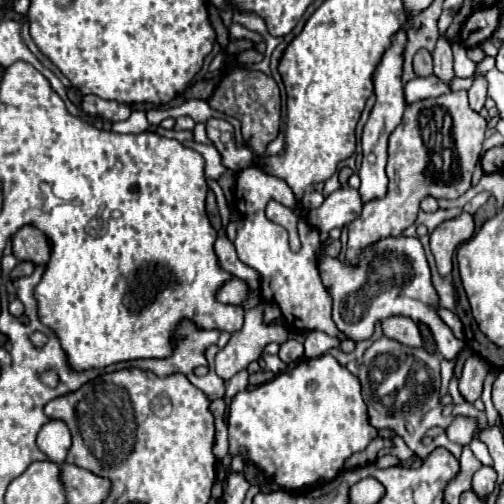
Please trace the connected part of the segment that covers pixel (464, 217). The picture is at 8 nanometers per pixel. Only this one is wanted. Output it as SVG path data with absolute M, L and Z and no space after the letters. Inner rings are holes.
M460 213L458 217L440 223L430 233L430 249L436 259L440 275L448 275L452 271L452 255L456 247L468 241L472 233L474 233L474 219L470 213Z

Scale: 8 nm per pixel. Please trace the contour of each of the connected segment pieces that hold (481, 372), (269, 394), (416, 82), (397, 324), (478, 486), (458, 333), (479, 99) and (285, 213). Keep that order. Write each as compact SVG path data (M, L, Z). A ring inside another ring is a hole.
M468 357L464 363L464 371L460 377L460 393L464 395L466 401L474 403L480 393L482 393L482 383L484 377L488 375L488 367L484 365L484 361L480 357Z
M328 353L314 359L302 359L272 381L252 391L246 389L238 393L232 399L228 413L230 455L240 453L246 461L258 465L266 475L274 477L274 481L288 491L302 489L320 479L332 481L342 471L344 461L352 453L366 449L366 445L376 435L378 431L368 425L368 413L360 395L358 379Z
M436 75L414 77L404 87L404 95L406 95L408 103L418 101L418 99L428 99L428 97L440 97L440 95L446 95L446 93L450 93L450 85L440 81Z
M390 317L382 323L384 335L406 347L422 347L422 335L418 325L408 317Z
M480 467L480 469L474 473L472 489L474 489L480 497L488 497L488 493L492 493L494 485L496 485L496 471L494 471L494 467Z
M438 309L438 315L440 315L440 319L442 319L450 329L452 329L452 333L454 333L456 339L464 339L462 323L460 323L460 319L458 319L452 311L448 311L448 309Z
M484 77L474 81L474 85L468 89L468 97L470 97L470 109L480 113L480 109L484 107L484 101L486 101L486 79Z
M270 201L266 205L266 217L278 225L282 225L286 231L288 231L288 237L290 237L290 249L292 251L300 251L300 239L298 239L298 233L296 233L296 215L282 207L280 203L276 201Z

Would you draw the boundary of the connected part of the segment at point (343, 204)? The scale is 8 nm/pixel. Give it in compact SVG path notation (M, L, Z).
M340 187L318 207L308 211L308 223L318 231L330 231L334 227L344 227L362 213L362 197L358 189Z

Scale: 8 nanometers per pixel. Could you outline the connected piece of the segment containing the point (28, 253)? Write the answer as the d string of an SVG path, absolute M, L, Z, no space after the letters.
M24 225L12 237L12 253L20 261L30 261L34 265L46 265L50 259L50 243L46 235L34 225Z

